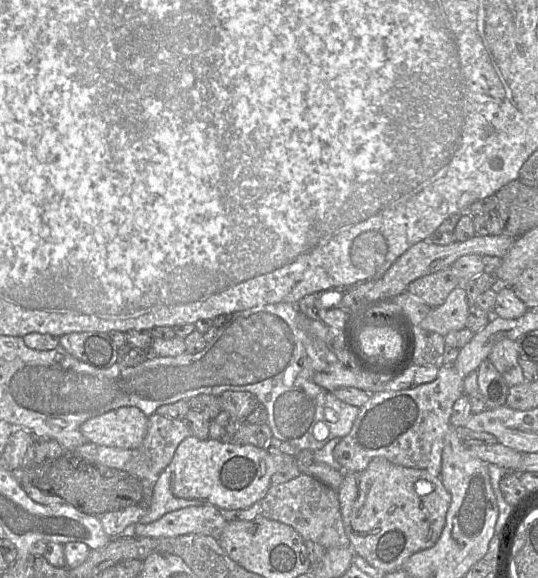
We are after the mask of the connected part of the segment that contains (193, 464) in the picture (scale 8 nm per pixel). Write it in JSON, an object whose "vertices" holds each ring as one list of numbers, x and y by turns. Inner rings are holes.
{"vertices":[[188,436,178,444,171,462,149,486,148,509,138,523,151,523,166,513,195,505,213,505,218,509,249,508,265,497,271,485,272,475,286,463,296,463,295,456,272,455,266,448,253,445,223,443,210,438,200,440,194,436]]}

